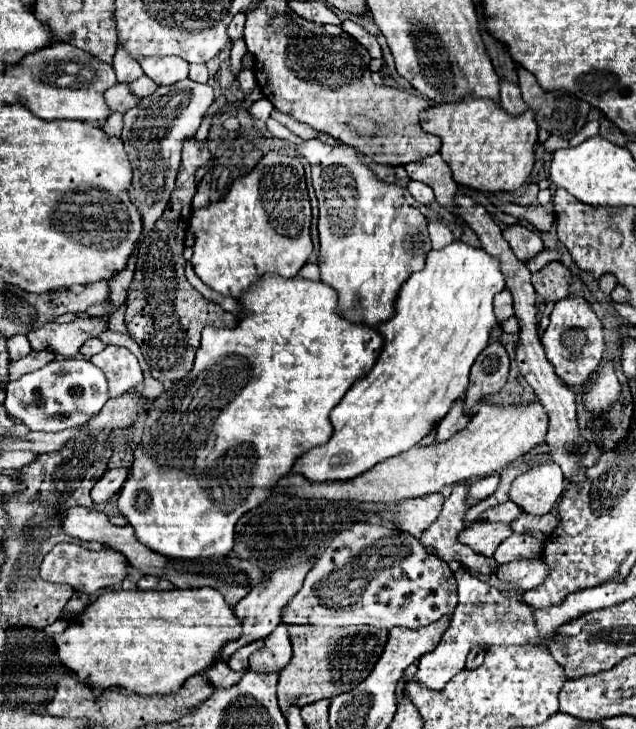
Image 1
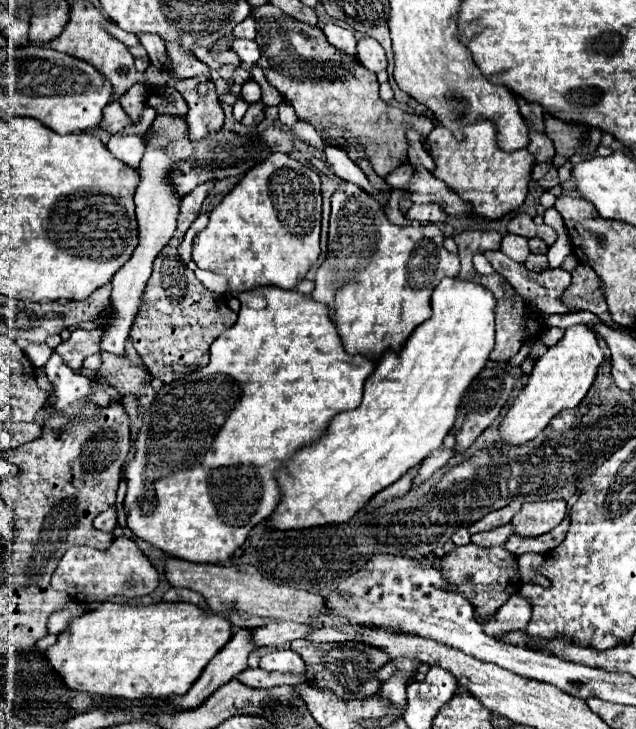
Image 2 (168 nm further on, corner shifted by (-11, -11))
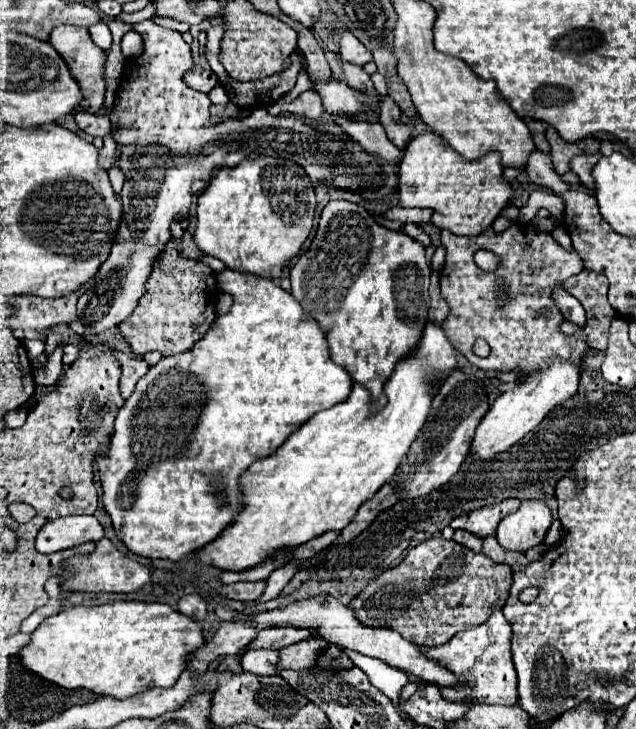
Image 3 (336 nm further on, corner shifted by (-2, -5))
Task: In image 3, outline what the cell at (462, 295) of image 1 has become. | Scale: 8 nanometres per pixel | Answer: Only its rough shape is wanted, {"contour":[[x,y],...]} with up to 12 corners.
{"contour":[[427,324],[385,384],[315,414],[239,478],[241,510],[193,560],[243,572],[343,530],[399,468],[433,378]]}

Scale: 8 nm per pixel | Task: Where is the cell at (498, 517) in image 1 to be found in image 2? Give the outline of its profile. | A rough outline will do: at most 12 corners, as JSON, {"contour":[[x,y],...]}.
{"contour":[[512,524],[474,534],[478,546],[502,546],[512,536]]}

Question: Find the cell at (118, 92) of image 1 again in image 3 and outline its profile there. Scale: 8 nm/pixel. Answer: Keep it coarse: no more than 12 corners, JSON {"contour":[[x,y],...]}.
{"contour":[[77,112],[77,126],[91,136],[107,136],[111,122],[107,116]]}

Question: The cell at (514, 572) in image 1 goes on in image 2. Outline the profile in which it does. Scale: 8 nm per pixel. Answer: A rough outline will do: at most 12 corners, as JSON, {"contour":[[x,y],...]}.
{"contour":[[520,592],[484,626],[488,636],[528,624],[532,602]]}

